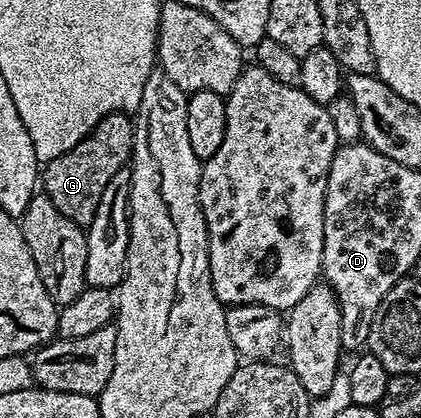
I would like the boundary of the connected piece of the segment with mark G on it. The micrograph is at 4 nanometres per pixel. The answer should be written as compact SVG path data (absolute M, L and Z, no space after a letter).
M120 113L106 115L84 139L77 141L69 153L61 153L61 157L53 157L53 161L42 164L41 191L57 205L69 221L84 229L91 226L97 213L97 205L101 201L101 193L105 193L105 185L118 171L128 166L133 150L133 119L130 114Z

